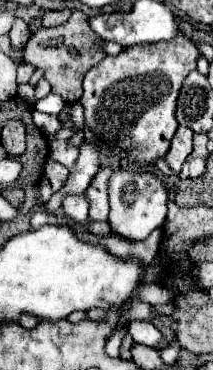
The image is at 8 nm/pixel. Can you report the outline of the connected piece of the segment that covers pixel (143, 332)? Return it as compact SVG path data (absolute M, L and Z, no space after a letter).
M138 321L138 339L136 341L148 347L166 347L162 333L154 325L144 323L144 321Z

